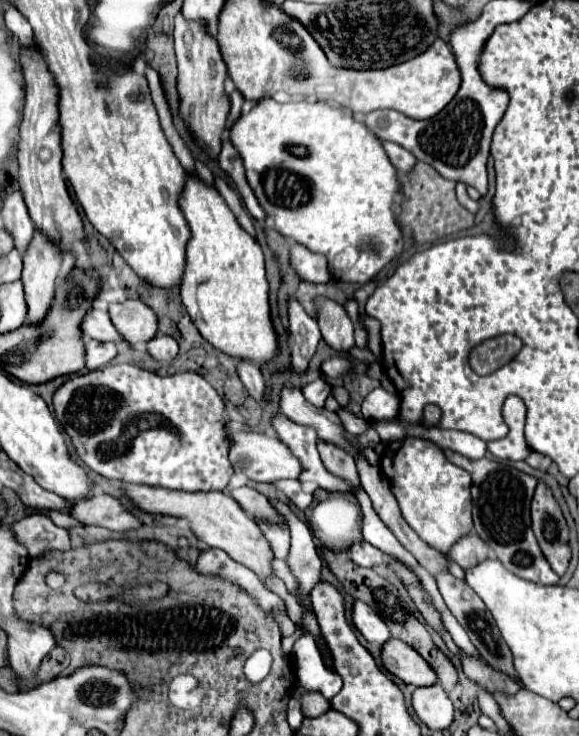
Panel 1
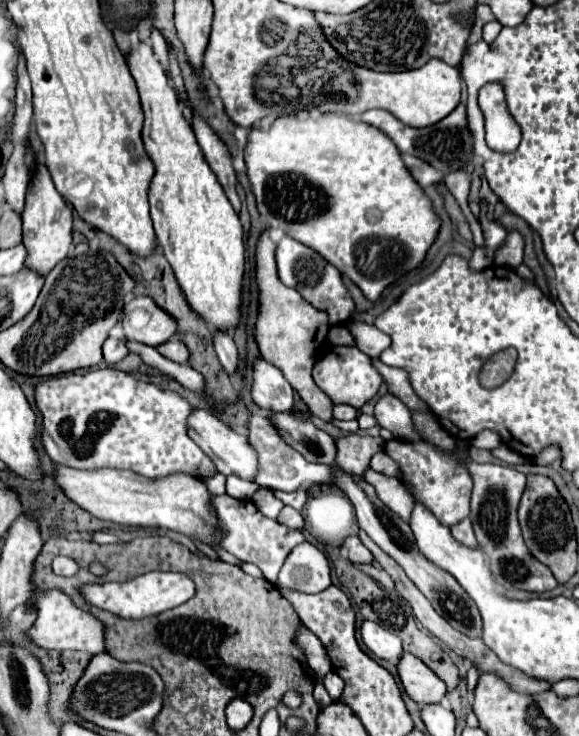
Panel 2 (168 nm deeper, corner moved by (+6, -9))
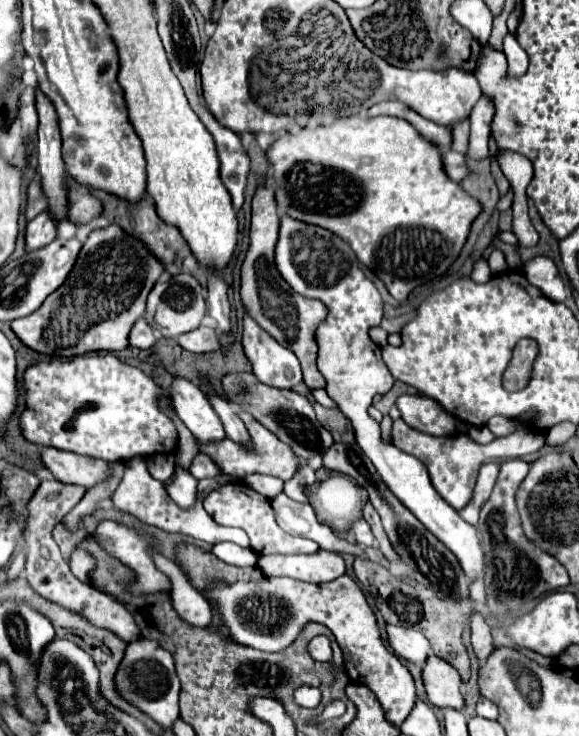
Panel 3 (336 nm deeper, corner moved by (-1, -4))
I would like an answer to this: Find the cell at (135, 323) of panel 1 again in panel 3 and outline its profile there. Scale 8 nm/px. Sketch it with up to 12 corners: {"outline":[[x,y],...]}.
{"outline":[[189,273],[163,275],[147,319],[163,337],[197,329],[205,289]]}

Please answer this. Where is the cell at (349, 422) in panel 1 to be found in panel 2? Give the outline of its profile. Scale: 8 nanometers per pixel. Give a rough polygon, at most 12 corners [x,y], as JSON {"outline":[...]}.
{"outline":[[268,232],[256,248],[256,340],[310,412],[332,422],[314,384],[328,316],[278,278]]}

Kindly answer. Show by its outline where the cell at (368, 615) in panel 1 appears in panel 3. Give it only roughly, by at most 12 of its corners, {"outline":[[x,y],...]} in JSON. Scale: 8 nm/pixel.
{"outline":[[387,625],[395,655],[425,665],[431,643],[423,633]]}

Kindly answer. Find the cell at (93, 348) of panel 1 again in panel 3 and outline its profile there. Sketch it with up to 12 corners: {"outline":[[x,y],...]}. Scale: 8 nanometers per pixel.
{"outline":[[141,317],[129,335],[129,343],[149,349],[157,333]]}

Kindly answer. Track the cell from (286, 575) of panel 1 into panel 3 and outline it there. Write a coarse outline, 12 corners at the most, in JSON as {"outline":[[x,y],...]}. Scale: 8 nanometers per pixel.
{"outline":[[177,466],[165,483],[169,497],[189,507],[197,497],[197,479]]}

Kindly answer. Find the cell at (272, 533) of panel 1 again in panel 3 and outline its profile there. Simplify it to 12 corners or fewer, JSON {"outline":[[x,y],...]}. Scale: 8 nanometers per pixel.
{"outline":[[241,481],[211,491],[205,511],[243,529],[257,555],[317,553],[285,533],[267,497]]}

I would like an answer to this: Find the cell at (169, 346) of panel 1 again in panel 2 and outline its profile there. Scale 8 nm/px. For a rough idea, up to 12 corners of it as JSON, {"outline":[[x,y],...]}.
{"outline":[[168,340],[156,350],[172,362],[186,362],[186,346]]}

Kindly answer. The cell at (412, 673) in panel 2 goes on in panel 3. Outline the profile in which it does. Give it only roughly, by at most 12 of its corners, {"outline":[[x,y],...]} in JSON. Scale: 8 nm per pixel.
{"outline":[[431,655],[423,683],[435,707],[461,711],[461,677],[445,659]]}

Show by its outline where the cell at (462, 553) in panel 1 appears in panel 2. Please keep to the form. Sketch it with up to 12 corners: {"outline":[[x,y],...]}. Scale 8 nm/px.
{"outline":[[470,520],[450,528],[456,542],[476,548],[476,538]]}

